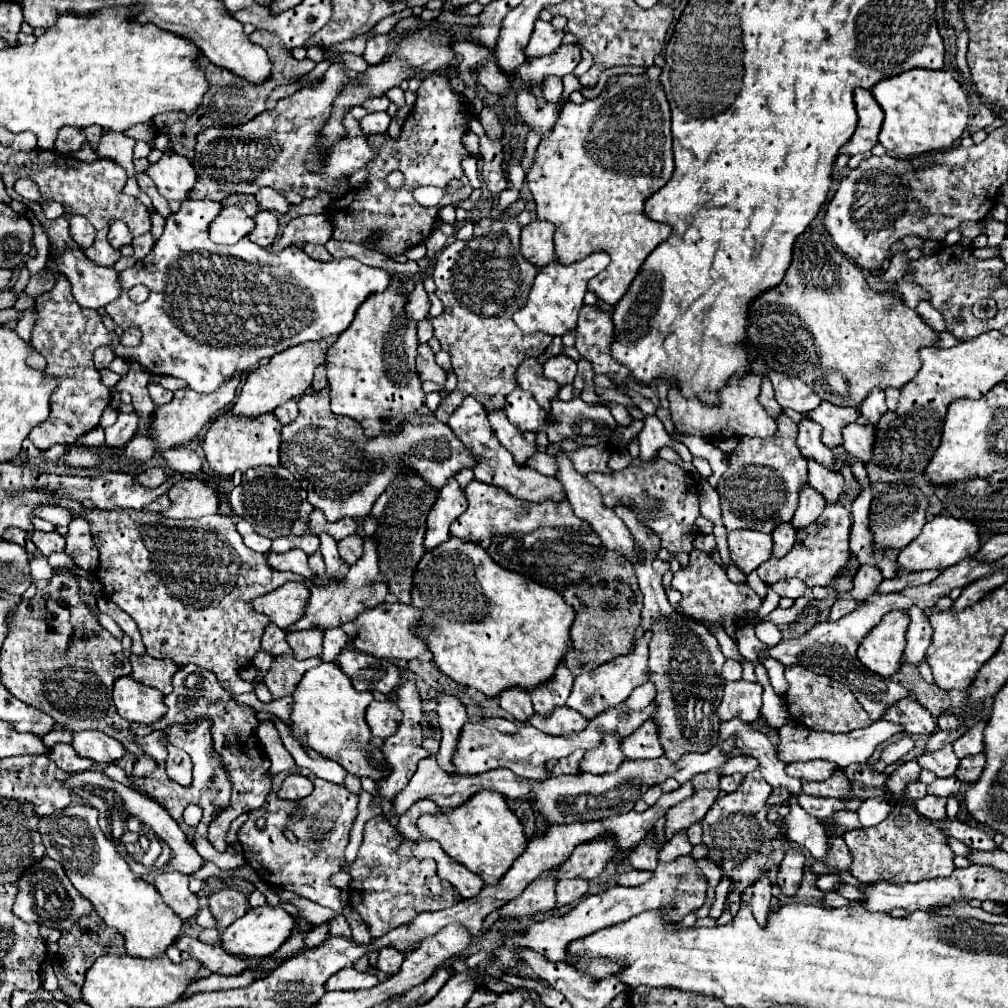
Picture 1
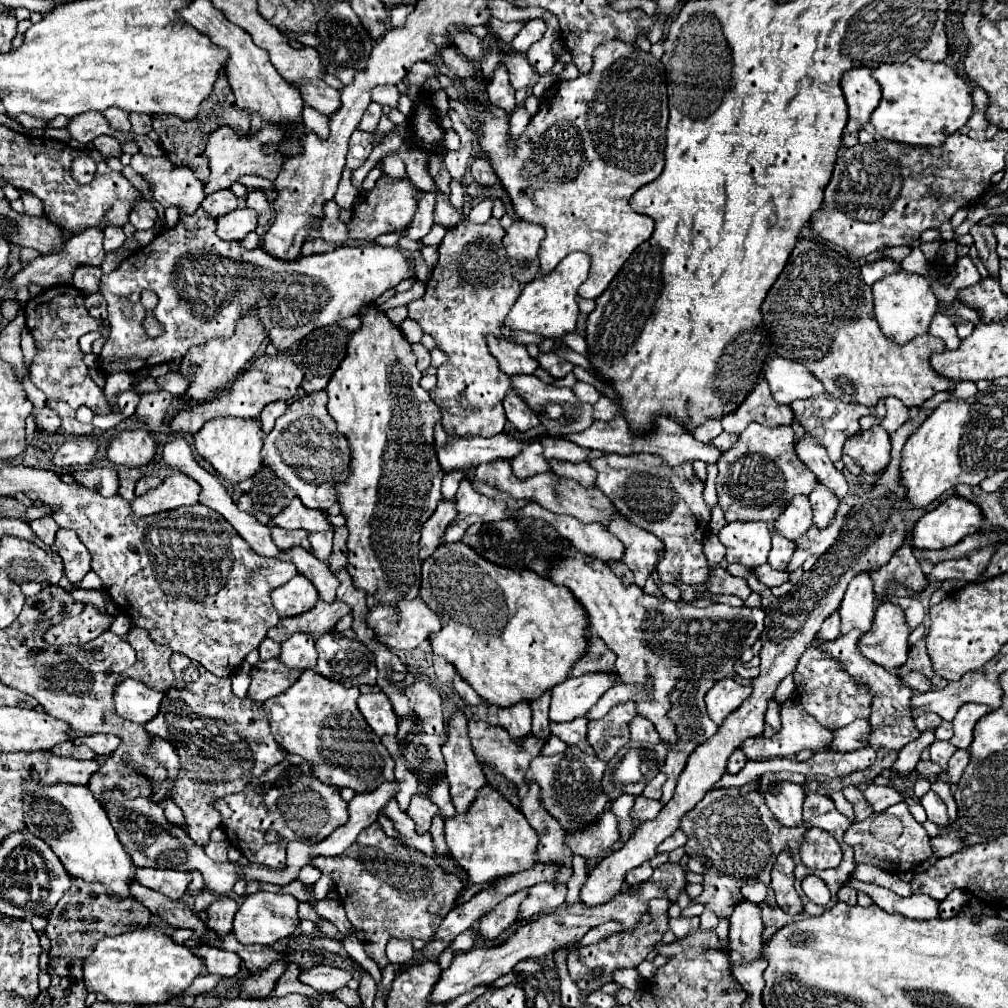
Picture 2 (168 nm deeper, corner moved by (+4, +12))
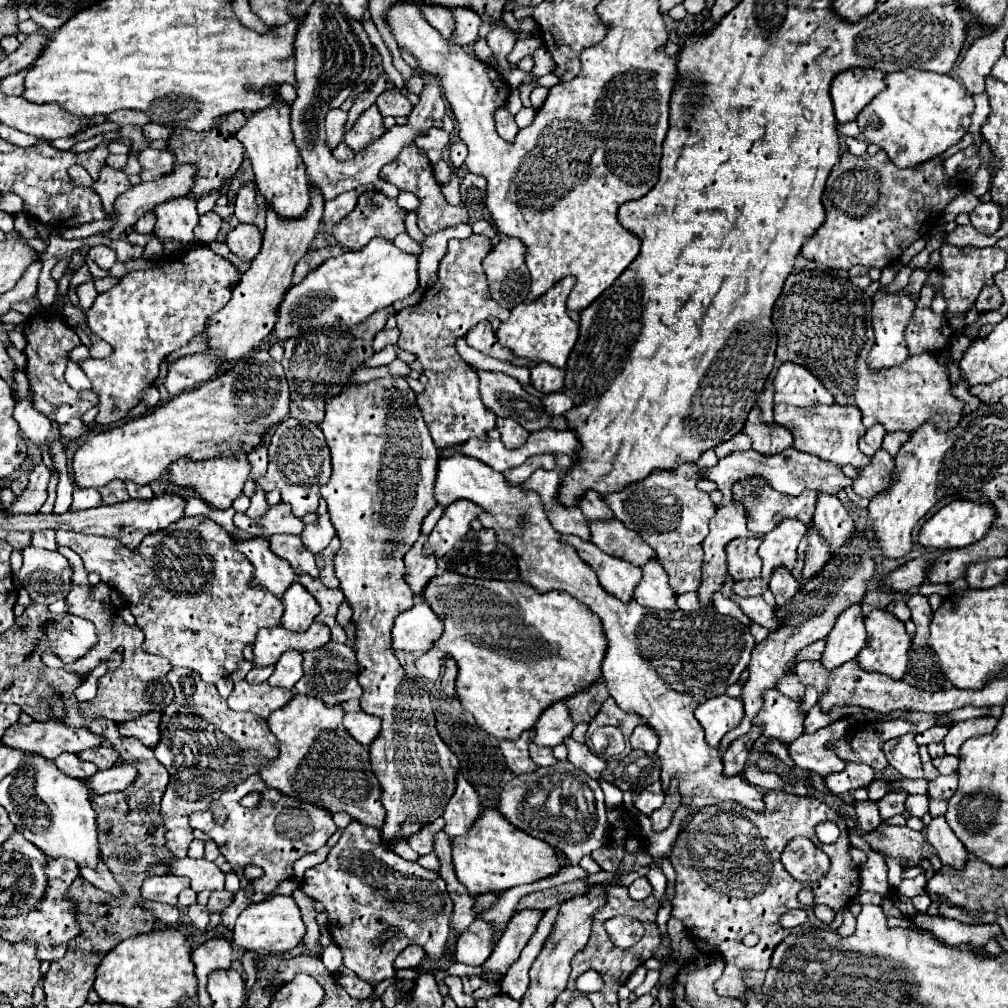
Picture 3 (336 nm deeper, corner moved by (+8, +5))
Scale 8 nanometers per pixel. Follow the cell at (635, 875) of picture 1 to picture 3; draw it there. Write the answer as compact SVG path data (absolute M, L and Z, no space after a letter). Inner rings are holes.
M638 878L638 880L634 880L632 884L630 884L630 898L632 900L646 900L646 896L650 896L652 894L652 886L650 886L650 882L646 880L646 878Z

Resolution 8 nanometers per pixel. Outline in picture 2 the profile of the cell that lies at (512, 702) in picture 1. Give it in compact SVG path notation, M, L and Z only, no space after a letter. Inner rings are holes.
M520 701L510 707L498 707L498 721L512 737L524 737L530 733L530 705L528 701Z

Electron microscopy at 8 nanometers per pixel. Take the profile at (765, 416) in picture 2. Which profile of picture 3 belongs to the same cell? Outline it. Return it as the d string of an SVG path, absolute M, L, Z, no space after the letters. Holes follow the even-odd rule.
M754 408L754 412L750 412L750 416L746 420L744 434L748 434L752 438L752 442L754 442L752 448L764 456L774 456L774 454L780 454L780 452L794 446L790 430L778 428L778 424L768 426L768 424L760 422L758 408Z

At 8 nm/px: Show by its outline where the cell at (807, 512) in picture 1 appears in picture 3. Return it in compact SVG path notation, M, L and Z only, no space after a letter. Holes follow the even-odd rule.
M784 520L768 532L758 548L758 556L762 558L762 580L764 584L770 582L770 576L776 568L786 568L788 572L794 570L796 564L796 548L802 536L806 534L806 526L798 524L796 520Z

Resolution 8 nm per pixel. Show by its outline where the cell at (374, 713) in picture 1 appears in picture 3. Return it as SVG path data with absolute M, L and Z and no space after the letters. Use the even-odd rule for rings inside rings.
M348 712L344 716L344 728L350 736L354 736L356 742L360 742L362 746L368 746L370 740L374 740L374 736L378 736L378 724L380 720L376 716L370 716L366 712Z

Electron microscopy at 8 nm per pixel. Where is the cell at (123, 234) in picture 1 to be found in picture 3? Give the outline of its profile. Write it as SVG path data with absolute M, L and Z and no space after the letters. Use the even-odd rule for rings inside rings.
M94 246L94 248L90 248L88 258L94 260L102 270L110 270L116 262L116 252L108 246Z

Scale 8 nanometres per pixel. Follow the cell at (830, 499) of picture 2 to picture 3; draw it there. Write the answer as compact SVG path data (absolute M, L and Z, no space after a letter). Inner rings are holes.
M808 526L808 540L810 540L810 546L804 556L802 584L806 584L810 578L814 578L830 560L830 550L826 548L826 542L818 536L818 532L812 530L812 526Z

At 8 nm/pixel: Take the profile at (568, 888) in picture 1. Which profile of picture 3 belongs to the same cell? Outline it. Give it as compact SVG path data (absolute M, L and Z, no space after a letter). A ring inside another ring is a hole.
M522 910L514 914L500 938L494 946L486 964L482 964L482 980L486 982L500 982L508 968L520 958L522 948L528 944L530 936L536 932L536 926L542 918L542 912Z

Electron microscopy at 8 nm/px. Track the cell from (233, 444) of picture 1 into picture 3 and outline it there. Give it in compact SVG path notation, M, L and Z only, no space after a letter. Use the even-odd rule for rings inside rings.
M246 456L238 458L212 458L202 462L192 460L178 460L168 468L168 482L180 488L192 488L212 510L226 510L232 506L234 498L242 494L244 482L250 474L250 464Z

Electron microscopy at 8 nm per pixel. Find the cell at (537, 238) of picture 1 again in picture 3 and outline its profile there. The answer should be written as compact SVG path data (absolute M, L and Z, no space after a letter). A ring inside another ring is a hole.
M502 238L482 262L488 292L500 306L512 310L526 302L530 276L524 264L524 244L518 238Z

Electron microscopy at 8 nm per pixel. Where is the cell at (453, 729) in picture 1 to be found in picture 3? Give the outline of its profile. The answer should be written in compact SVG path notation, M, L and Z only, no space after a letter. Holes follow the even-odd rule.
M458 774L458 788L442 816L446 820L444 832L448 834L450 840L464 836L478 816L480 816L480 798L472 784L462 774Z

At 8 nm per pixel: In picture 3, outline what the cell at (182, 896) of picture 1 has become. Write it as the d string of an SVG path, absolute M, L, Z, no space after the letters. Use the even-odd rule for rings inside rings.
M154 876L146 878L142 886L142 898L150 902L162 902L176 906L178 894L190 886L190 880L187 877L180 876Z

